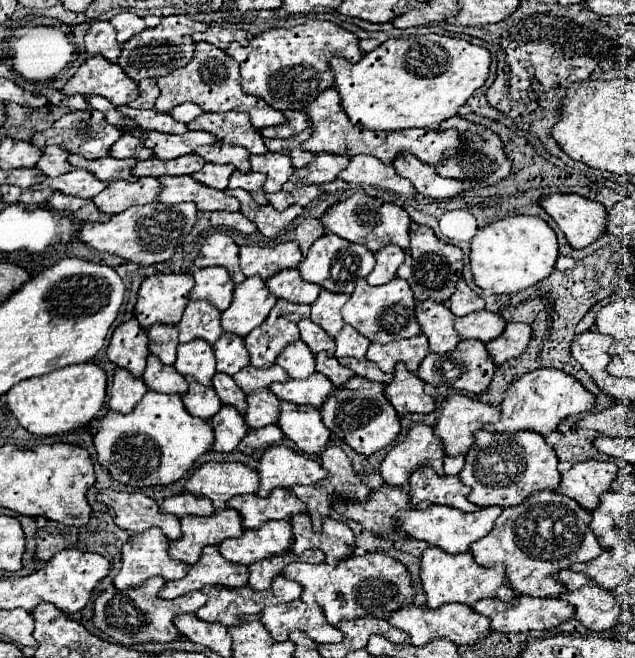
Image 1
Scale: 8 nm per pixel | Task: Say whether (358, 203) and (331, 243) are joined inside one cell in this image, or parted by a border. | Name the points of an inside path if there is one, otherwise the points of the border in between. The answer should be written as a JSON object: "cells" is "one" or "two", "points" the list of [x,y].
{"cells":"two","points":[[327,232],[337,234],[337,236],[349,242],[362,244],[374,253]]}

